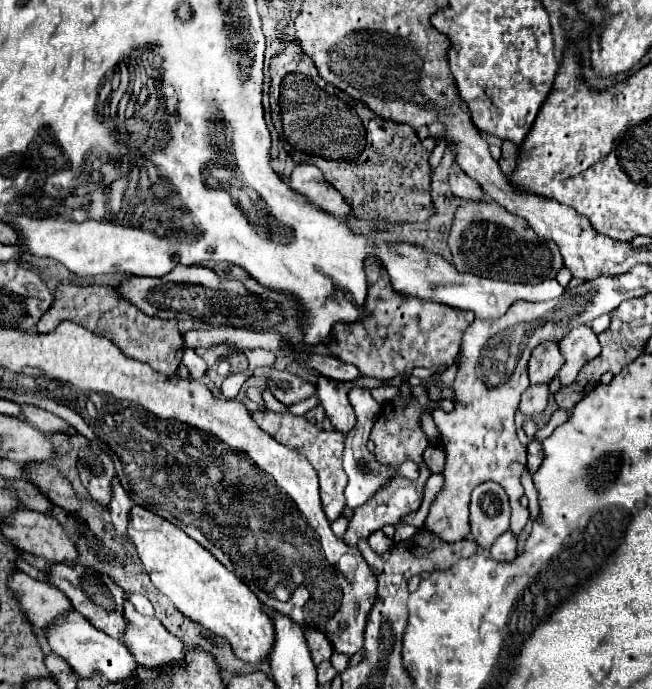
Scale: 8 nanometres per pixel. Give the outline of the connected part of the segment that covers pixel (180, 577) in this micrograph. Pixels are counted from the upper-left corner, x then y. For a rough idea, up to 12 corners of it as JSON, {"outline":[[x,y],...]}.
{"outline":[[142,506],[134,542],[182,614],[258,664],[274,626],[256,594]]}

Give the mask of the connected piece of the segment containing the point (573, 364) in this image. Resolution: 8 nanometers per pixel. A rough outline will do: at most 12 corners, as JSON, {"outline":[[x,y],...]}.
{"outline":[[590,326],[572,328],[562,338],[564,386],[580,368],[600,354],[600,342]]}

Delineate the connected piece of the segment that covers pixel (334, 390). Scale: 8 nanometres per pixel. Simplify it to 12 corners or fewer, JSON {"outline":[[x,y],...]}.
{"outline":[[320,376],[318,398],[326,416],[348,434],[356,424],[348,388],[372,389],[384,381],[360,376],[352,382]]}

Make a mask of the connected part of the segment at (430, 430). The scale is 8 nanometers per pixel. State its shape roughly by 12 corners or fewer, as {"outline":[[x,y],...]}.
{"outline":[[432,416],[422,418],[424,432],[430,442],[440,440],[438,432]]}

